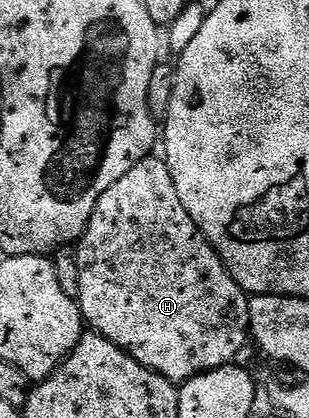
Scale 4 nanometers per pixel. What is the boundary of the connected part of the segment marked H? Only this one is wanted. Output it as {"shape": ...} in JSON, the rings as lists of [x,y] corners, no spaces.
{"shape":[[[155,154],[148,156],[147,159],[137,162],[137,166],[133,166],[133,170],[129,170],[129,174],[125,174],[125,178],[121,178],[121,182],[113,182],[113,186],[109,186],[109,190],[105,190],[105,194],[101,194],[101,198],[89,218],[87,229],[83,231],[83,235],[77,241],[77,255],[79,257],[77,303],[79,309],[83,311],[84,321],[94,331],[109,338],[118,348],[128,352],[137,362],[141,362],[141,366],[161,374],[172,384],[178,386],[184,380],[193,378],[202,372],[215,370],[223,364],[236,363],[240,359],[239,351],[249,344],[251,319],[249,318],[248,293],[244,292],[243,287],[231,277],[230,270],[216,252],[215,247],[206,240],[202,230],[193,222],[193,218],[189,218],[189,210],[185,210],[185,206],[181,206],[181,197],[177,195],[177,186],[173,186],[173,174],[169,170],[166,159]]]}

